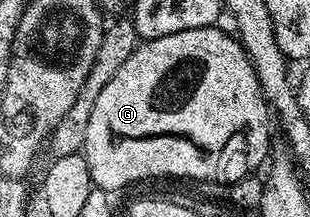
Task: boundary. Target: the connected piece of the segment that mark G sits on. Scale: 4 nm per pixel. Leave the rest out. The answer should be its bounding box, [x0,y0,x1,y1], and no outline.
[81,25,271,192]

